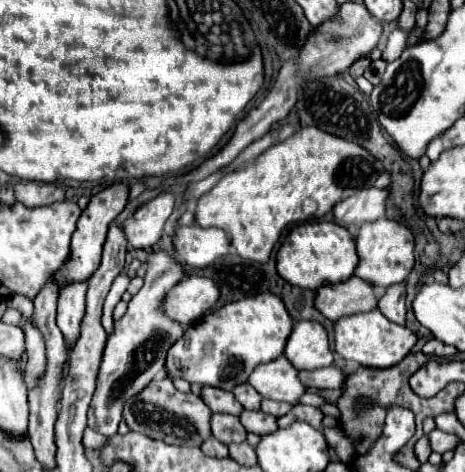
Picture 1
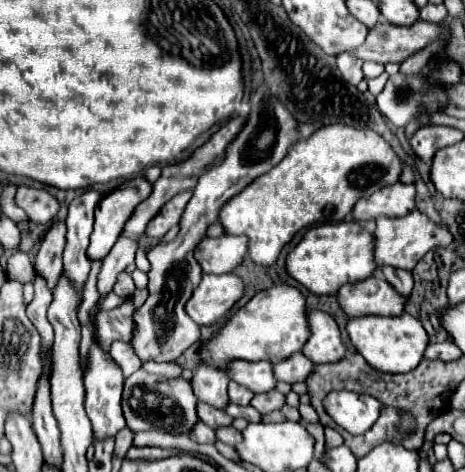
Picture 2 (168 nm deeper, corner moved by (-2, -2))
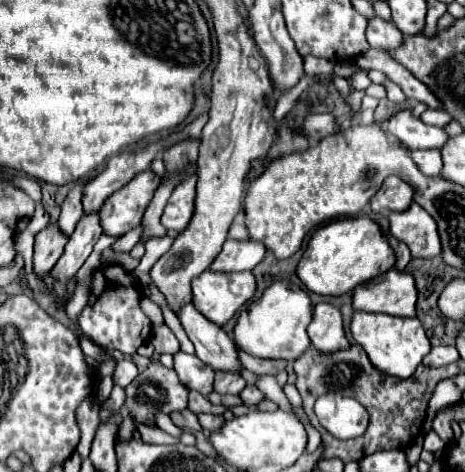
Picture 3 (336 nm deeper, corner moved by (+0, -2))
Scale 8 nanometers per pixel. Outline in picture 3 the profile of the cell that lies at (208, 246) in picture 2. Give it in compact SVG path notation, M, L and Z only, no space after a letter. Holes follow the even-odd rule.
M229 238L209 268L215 272L253 270L265 258L265 254L267 254L267 250L265 250L265 246L261 246L261 242L255 242L255 240L239 242L239 240Z

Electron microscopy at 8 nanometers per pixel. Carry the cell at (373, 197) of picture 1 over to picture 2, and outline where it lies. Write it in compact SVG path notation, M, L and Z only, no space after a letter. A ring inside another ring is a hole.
M391 184L385 186L381 190L377 190L375 194L361 198L353 210L351 216L353 220L371 220L377 216L405 216L415 208L415 186L409 184Z

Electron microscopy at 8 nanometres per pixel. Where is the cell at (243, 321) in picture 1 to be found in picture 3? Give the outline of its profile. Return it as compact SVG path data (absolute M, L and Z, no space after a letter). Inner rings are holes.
M273 282L259 300L255 300L241 312L233 332L233 340L247 354L293 362L311 346L307 336L307 326L311 322L311 316L313 316L313 304L303 288L291 282Z

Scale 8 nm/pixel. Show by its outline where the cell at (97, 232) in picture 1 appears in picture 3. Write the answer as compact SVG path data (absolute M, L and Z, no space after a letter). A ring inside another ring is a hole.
M145 170L137 174L129 186L109 196L99 210L103 232L109 236L123 236L127 230L139 226L159 184L161 178L153 170Z

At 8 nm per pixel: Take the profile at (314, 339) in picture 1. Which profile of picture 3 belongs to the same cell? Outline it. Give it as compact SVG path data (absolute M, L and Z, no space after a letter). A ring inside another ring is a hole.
M321 302L315 306L313 322L309 324L307 332L309 332L311 344L321 352L337 352L349 346L349 340L343 330L341 312L327 302Z

